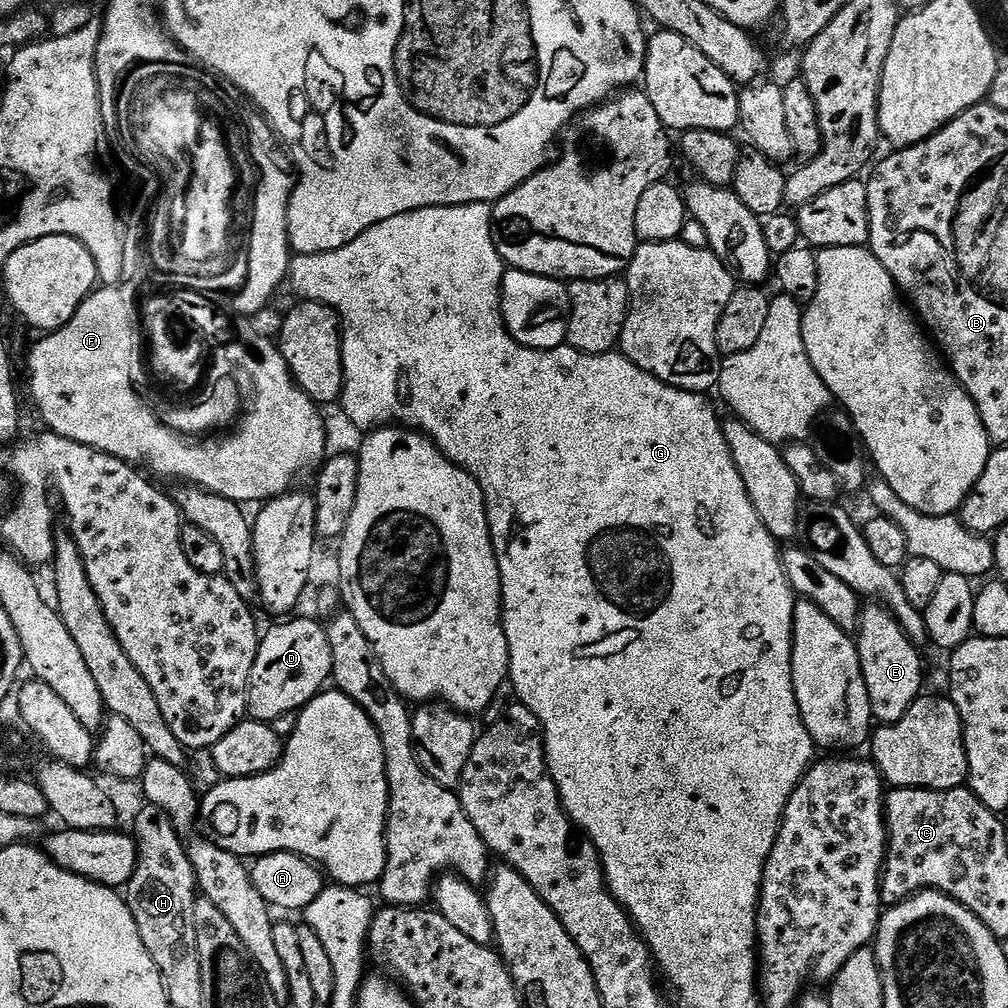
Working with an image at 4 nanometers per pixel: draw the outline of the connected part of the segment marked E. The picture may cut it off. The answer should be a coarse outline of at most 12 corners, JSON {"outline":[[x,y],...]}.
{"outline":[[876,602],[855,642],[873,721],[922,694],[921,649]]}

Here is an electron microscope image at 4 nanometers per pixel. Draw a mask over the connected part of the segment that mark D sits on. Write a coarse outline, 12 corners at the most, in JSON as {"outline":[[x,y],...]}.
{"outline":[[316,620],[261,635],[248,716],[299,713],[331,681],[332,647]]}

